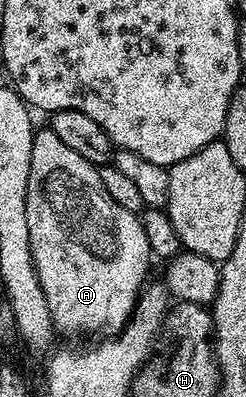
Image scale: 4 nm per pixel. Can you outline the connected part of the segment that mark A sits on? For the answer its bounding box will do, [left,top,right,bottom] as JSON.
[25,126,149,336]

